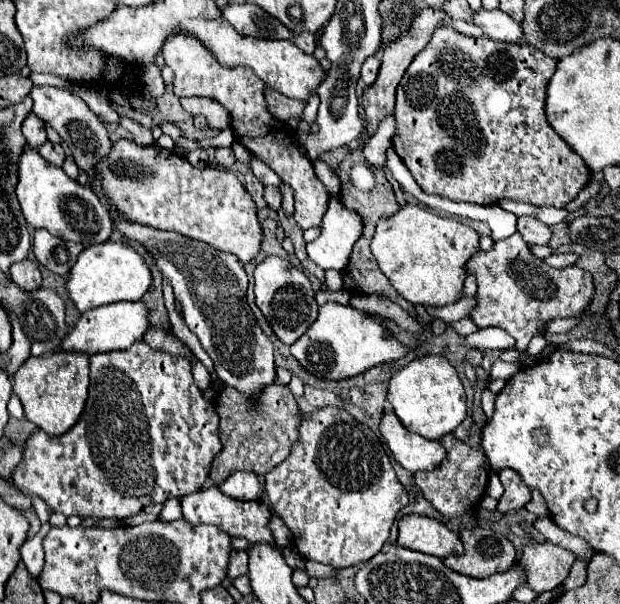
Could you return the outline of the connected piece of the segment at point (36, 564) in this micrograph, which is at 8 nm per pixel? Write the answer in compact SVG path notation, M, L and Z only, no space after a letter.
M41 527L41 531L33 539L27 539L21 545L21 559L23 559L23 563L27 565L27 571L33 577L39 577L39 573L43 569L43 545L41 545L41 539L43 539L45 531L49 531L49 529Z

